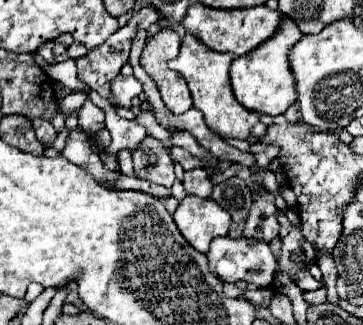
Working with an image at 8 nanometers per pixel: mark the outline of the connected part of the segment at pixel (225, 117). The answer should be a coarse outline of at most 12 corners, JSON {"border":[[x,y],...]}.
{"border":[[185,34],[169,68],[211,130],[245,140],[259,114],[233,96],[233,54]]}

